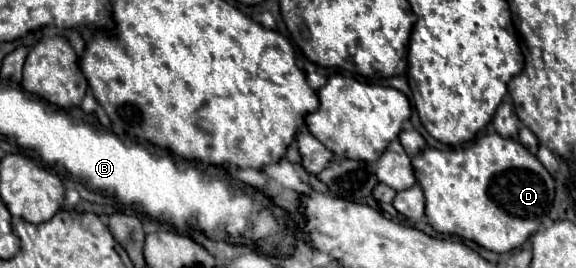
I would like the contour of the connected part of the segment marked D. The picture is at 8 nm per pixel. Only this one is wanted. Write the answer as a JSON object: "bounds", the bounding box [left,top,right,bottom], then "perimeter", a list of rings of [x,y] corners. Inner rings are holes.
{"bounds":[412,134,556,252],"perimeter":[[[486,134],[460,152],[424,148],[424,152],[412,160],[412,166],[426,196],[426,216],[430,226],[442,234],[456,234],[464,240],[472,240],[492,252],[510,252],[520,248],[538,230],[544,214],[550,212],[556,192],[554,178],[540,160],[520,142],[498,134]]]}

